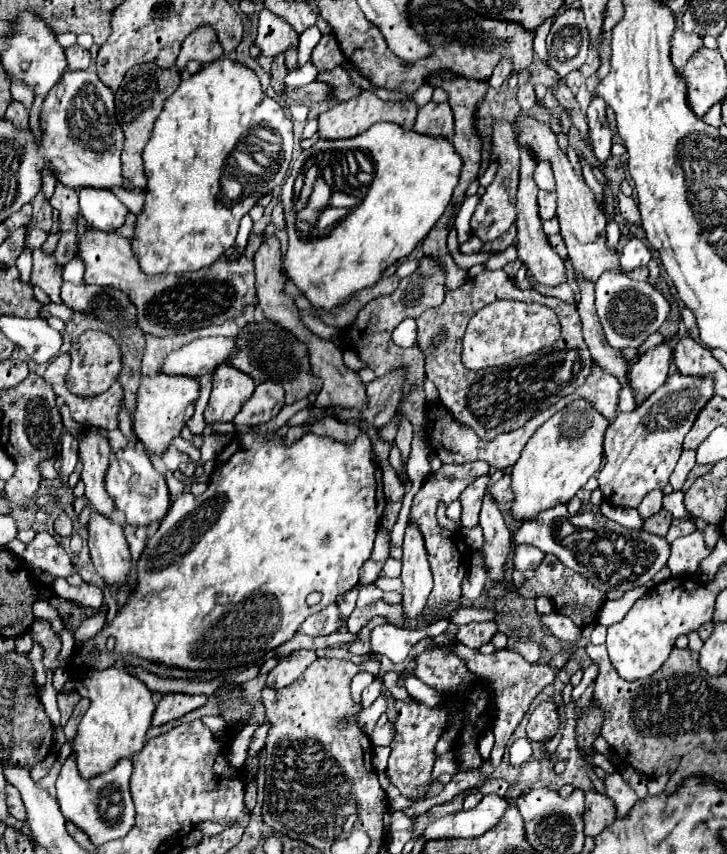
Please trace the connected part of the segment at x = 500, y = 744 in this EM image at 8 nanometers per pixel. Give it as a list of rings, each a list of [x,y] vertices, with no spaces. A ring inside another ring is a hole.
[[[431,642],[429,648],[443,648],[443,650],[453,652],[455,656],[461,656],[461,660],[465,660],[465,666],[469,668],[469,672],[473,672],[473,674],[481,676],[481,680],[487,680],[487,682],[489,682],[489,686],[493,688],[493,698],[495,698],[495,706],[497,706],[497,718],[495,718],[495,726],[493,726],[495,746],[493,746],[493,752],[491,752],[491,760],[489,760],[489,762],[483,762],[479,770],[473,770],[473,772],[457,772],[457,774],[451,778],[451,782],[445,784],[443,790],[441,790],[437,796],[425,798],[425,800],[421,800],[421,802],[415,804],[415,810],[417,810],[419,814],[431,810],[433,806],[445,804],[445,802],[449,802],[453,796],[457,796],[457,794],[461,794],[461,792],[477,786],[479,782],[483,782],[485,776],[489,776],[489,774],[499,766],[501,756],[503,756],[503,752],[505,752],[505,746],[507,746],[507,742],[509,742],[515,726],[523,720],[523,716],[527,714],[527,710],[529,710],[529,706],[533,704],[533,700],[535,700],[535,698],[539,696],[539,692],[541,692],[545,686],[549,686],[549,684],[555,680],[555,676],[557,676],[557,670],[549,668],[547,664],[529,664],[529,662],[525,662],[519,654],[515,654],[515,652],[511,652],[511,650],[497,650],[495,654],[489,654],[489,656],[487,656],[487,654],[481,654],[481,652],[477,652],[477,650],[469,650],[467,646],[455,644],[455,642],[447,642],[447,644],[435,644],[435,642]]]

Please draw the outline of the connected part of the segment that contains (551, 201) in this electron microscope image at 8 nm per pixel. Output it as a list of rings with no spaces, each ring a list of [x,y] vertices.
[[[539,194],[539,218],[557,218],[557,198],[553,194]]]

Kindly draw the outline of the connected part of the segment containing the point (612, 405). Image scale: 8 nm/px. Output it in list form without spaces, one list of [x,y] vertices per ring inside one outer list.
[[[593,362],[593,374],[589,374],[589,380],[585,380],[585,384],[577,388],[577,392],[573,392],[569,400],[577,400],[577,398],[589,400],[607,420],[613,420],[617,412],[619,390],[621,390],[619,380]]]

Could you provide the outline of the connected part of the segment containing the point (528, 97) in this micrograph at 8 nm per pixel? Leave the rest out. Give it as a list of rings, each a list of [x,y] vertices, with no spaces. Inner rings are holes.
[[[523,84],[517,90],[517,98],[519,98],[519,106],[521,110],[529,110],[535,104],[535,90],[531,84]]]

